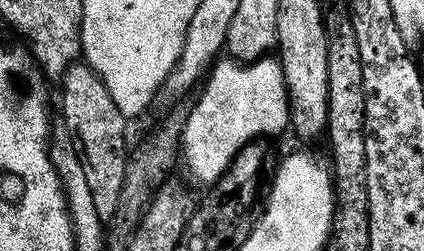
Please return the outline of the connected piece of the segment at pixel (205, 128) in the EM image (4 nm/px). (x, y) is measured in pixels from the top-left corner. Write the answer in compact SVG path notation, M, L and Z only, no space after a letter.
M231 57L217 58L203 87L204 92L201 93L200 100L192 112L187 112L184 132L180 138L180 153L182 167L184 163L189 177L196 183L211 185L219 181L222 173L226 173L234 157L246 144L263 140L263 135L280 135L283 131L287 132L290 127L290 112L284 74L280 68L280 60L276 57L253 59L251 63L241 63Z

